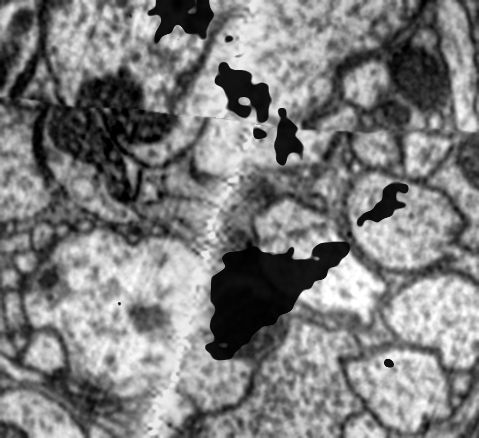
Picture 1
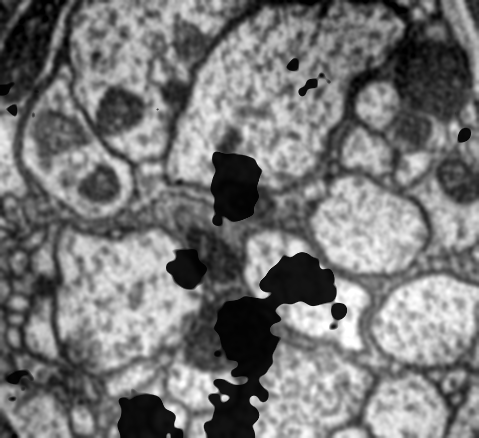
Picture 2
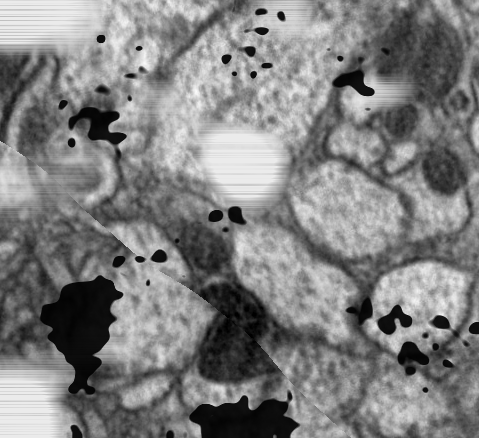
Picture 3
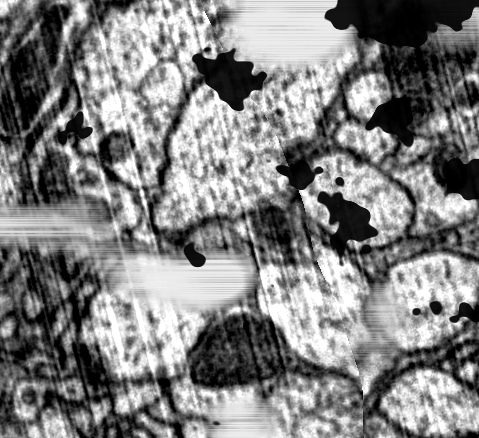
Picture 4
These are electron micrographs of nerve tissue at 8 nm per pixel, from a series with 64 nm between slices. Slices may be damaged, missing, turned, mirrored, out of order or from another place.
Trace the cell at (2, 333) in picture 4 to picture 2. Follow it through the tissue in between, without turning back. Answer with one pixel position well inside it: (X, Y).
(17, 303)

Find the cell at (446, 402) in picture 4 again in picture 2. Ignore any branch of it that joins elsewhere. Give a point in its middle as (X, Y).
(406, 410)

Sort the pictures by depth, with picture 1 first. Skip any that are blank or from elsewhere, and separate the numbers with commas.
1, 2, 3, 4

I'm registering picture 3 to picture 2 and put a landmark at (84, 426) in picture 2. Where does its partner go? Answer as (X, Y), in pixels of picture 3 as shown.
(99, 437)

